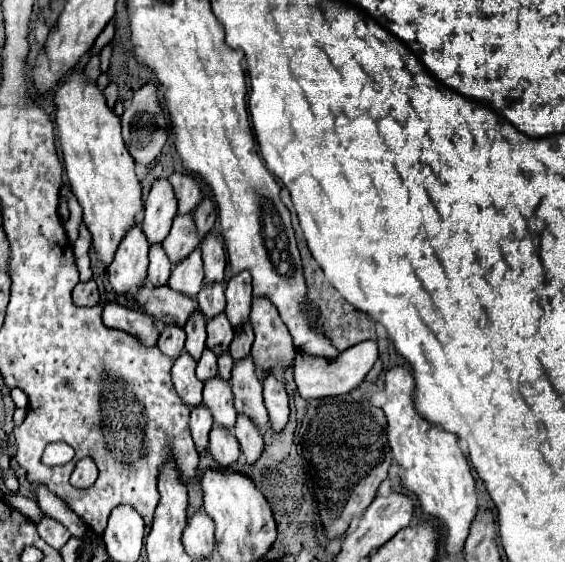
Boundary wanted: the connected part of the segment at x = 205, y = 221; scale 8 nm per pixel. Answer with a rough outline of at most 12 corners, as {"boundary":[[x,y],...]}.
{"boundary":[[203,197],[197,205],[195,225],[199,237],[205,237],[215,227],[215,203]]}

